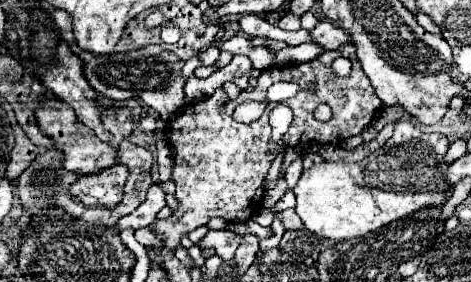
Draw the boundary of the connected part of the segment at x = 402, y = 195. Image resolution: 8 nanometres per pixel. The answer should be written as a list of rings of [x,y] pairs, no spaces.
[[[398,120],[394,136],[384,146],[380,146],[376,152],[368,154],[362,162],[356,162],[356,164],[322,162],[322,164],[314,164],[310,170],[304,170],[298,184],[292,190],[298,200],[294,210],[310,232],[322,238],[340,242],[340,240],[366,236],[368,232],[374,232],[394,220],[412,216],[420,208],[440,208],[446,202],[446,192],[452,188],[448,180],[444,180],[448,172],[448,164],[444,162],[448,146],[450,142],[446,134],[440,134],[440,132],[428,134],[416,128],[408,120]]]

